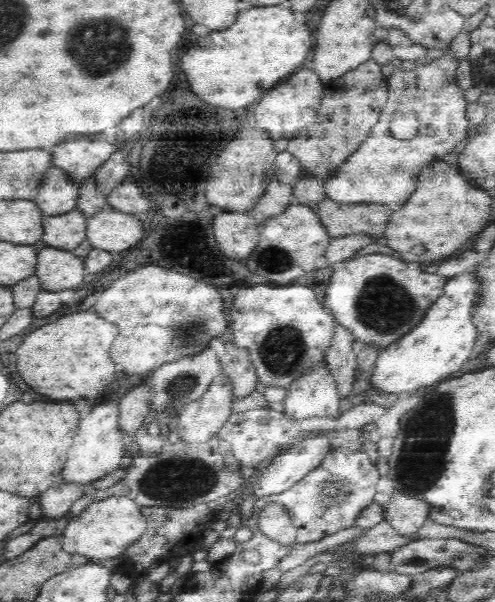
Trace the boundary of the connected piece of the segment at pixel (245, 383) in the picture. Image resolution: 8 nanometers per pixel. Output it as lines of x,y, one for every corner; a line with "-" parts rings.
226,342
225,354
220,361
223,371
230,376
236,397
254,391
258,377
247,347

